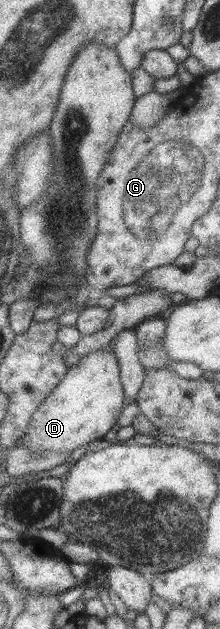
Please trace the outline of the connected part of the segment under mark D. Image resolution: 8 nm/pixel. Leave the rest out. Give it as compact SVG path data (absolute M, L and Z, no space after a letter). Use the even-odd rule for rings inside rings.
M93 350L69 368L57 387L42 401L27 426L25 442L21 446L36 454L45 450L64 452L104 438L126 405L124 397L117 356L107 350Z

